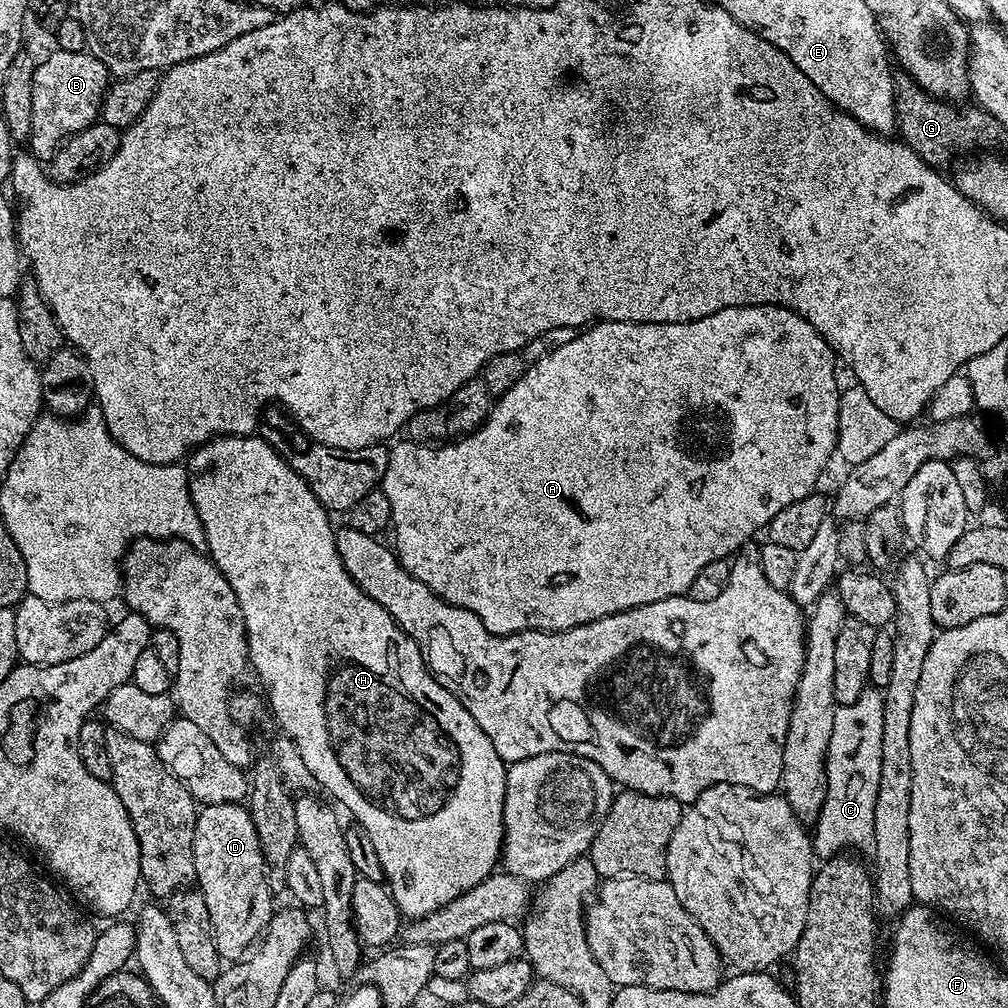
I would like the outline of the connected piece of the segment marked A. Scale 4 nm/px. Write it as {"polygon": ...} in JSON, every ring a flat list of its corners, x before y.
{"polygon":[[755,304,745,308,727,308,718,310,718,314,710,314,706,318,698,318,690,322,677,324,635,324,634,322,614,322,601,320,583,330,577,331,576,337,566,346,558,346,552,352,546,353,541,360,531,361,525,367,522,378,510,390,506,390,488,410,488,417,475,432,461,436,459,440,445,442,439,446,417,444,407,438,401,439,401,444,393,443,388,453,388,465,384,471,382,491,386,494,386,502,390,502,390,533,396,557,400,564,418,582,430,586,436,596,441,596,448,604,470,610,496,636,509,636,515,632,558,632,570,630,579,624,594,622,598,618,606,618,610,614,618,614,622,610,630,610,638,606,646,606,650,602,658,602,662,598,682,596,687,593,690,582,694,582,694,574,715,560,722,560,739,553,744,544,756,531,767,529,768,523,778,510,782,510,790,502,798,502,813,491,820,471,828,464,828,459,834,456,836,446,837,424,839,422,839,406,841,393,836,390,836,368,832,365,834,353,828,343,810,326,808,320,802,318,790,308,782,308,779,304]]}

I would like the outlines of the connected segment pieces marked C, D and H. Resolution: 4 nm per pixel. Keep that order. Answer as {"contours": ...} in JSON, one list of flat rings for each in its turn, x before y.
{"contours":[[[869,687,853,704,836,708,828,756,824,759,824,805,814,822,812,847,815,855,827,858,841,850,867,849,874,834,874,798,878,798,878,774,882,774,883,691]],[[243,803,205,804,197,811,192,838,192,870,195,887,202,894,210,914,212,937,221,961,239,961,261,939,264,929,272,921,274,911,274,892,268,882,264,855,260,853,258,830,254,830,252,815]],[[259,435,251,436,214,436,201,444,187,457,186,471,188,473,188,492,192,495,192,505,196,507,196,513,200,515,200,527,202,529,203,539,208,539,208,548,206,547,207,555,215,564,218,571,226,578,226,582,230,582,230,586,234,590,234,594,238,598,238,606,242,610,242,618,244,625,248,631,248,664,250,668,256,671,256,676,260,679,260,684,264,687,263,695,266,697,267,707,276,715,276,720,280,723,279,731,283,735,288,736,294,742,294,746,298,746,298,754,302,754,302,762,306,762,306,768,310,770,315,777,317,785,322,789,325,788,334,799,340,804,345,804,348,807,348,812,357,820,359,827,367,832,370,842,374,846,374,850,378,854,378,862,380,863,380,871,383,879,386,881,386,887,392,894,392,901,400,911,401,917,404,918,419,918,430,914,434,910,438,910,443,904,449,904,454,898,458,898,466,890,470,890,474,886,478,886,478,882,482,882,488,876,492,875,497,867,498,861,502,856,504,846,504,795,506,794,506,774,508,773,506,762,498,754,498,750,494,750,494,742,490,742,490,738,482,730,482,726,478,726,478,722,474,722,472,713,466,710,466,706,456,695,448,688,444,688,436,681,436,677,428,670,427,664,424,662,424,655,420,653,420,647,412,637,407,636,398,625,394,622,392,615,386,611,378,602,374,602,374,598,370,598,355,582,350,578,350,574,342,566,340,555,336,549,336,533,334,524,331,524,330,513,327,508,323,508,318,502,318,498,312,493,312,487,307,480,303,480,297,472,292,469,282,459,276,449,271,444,267,444,265,440,261,440]]]}

